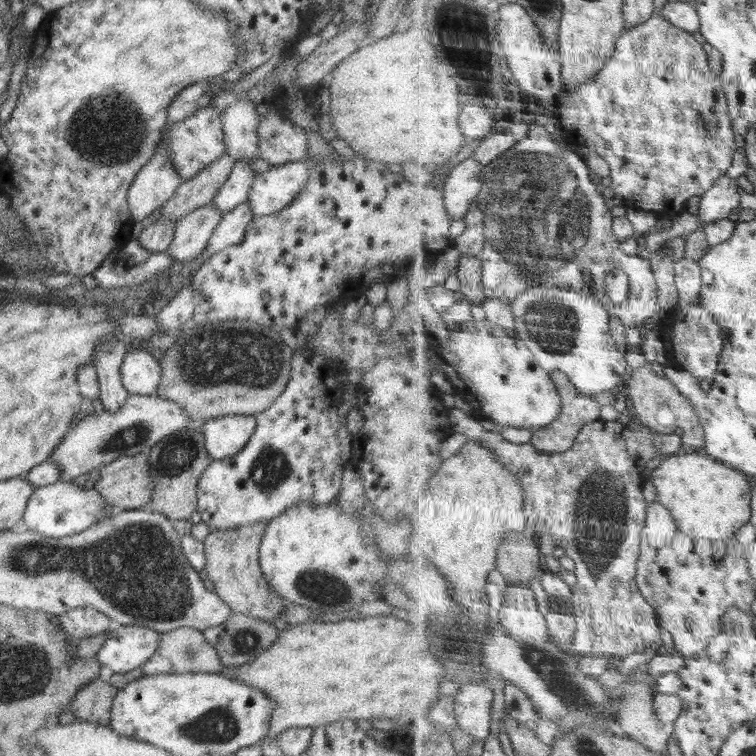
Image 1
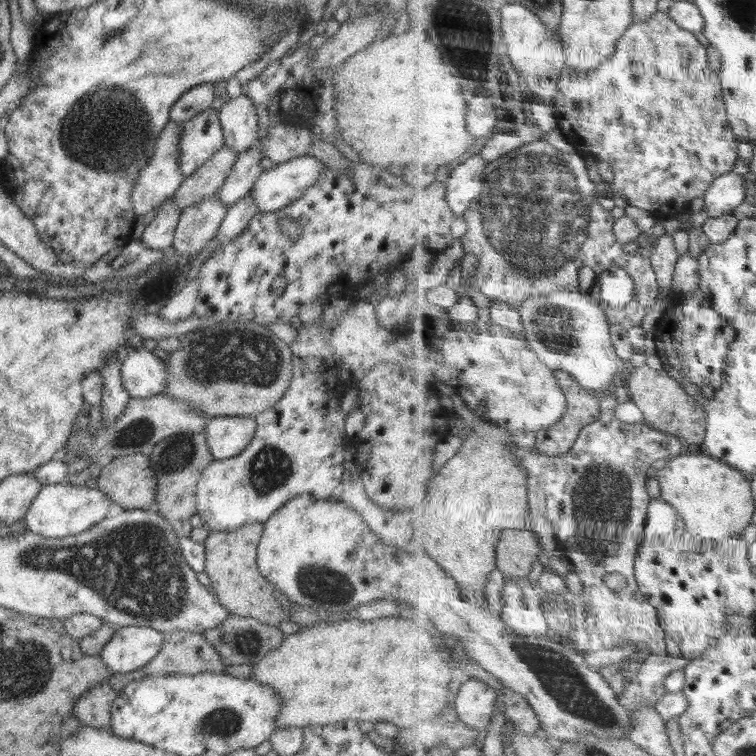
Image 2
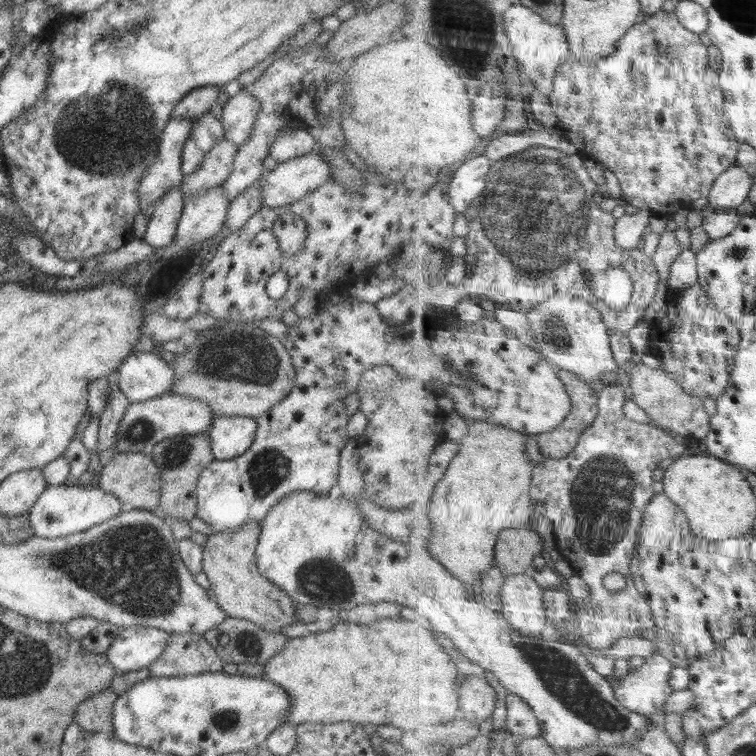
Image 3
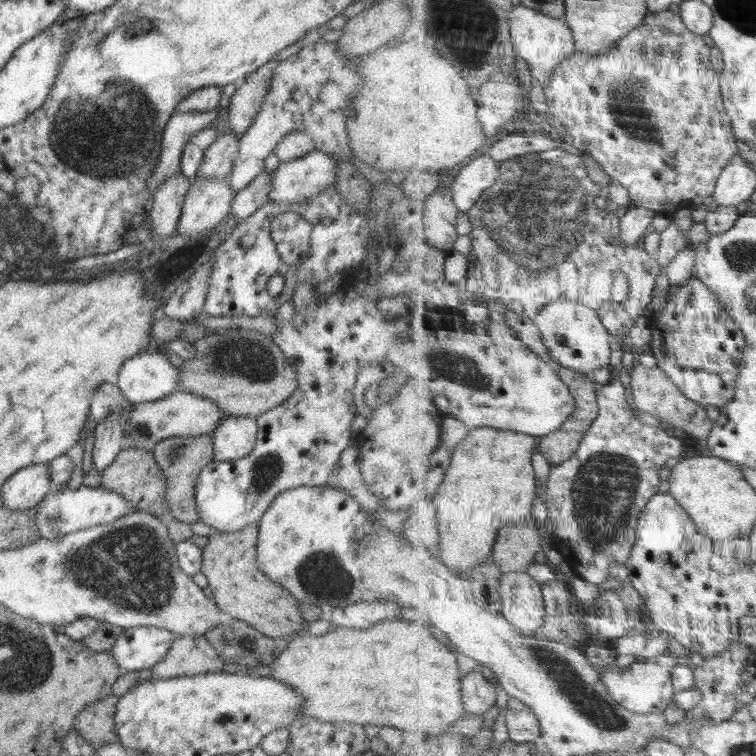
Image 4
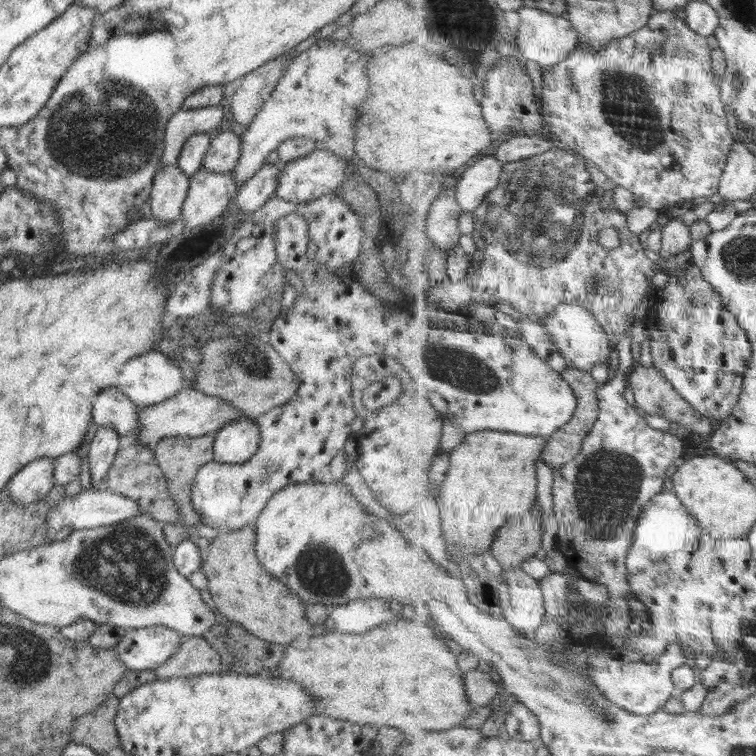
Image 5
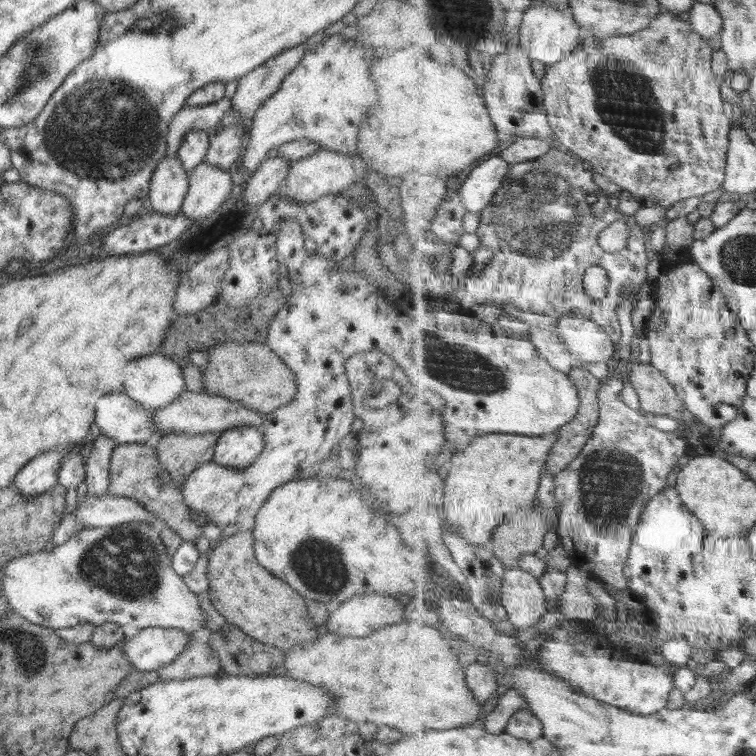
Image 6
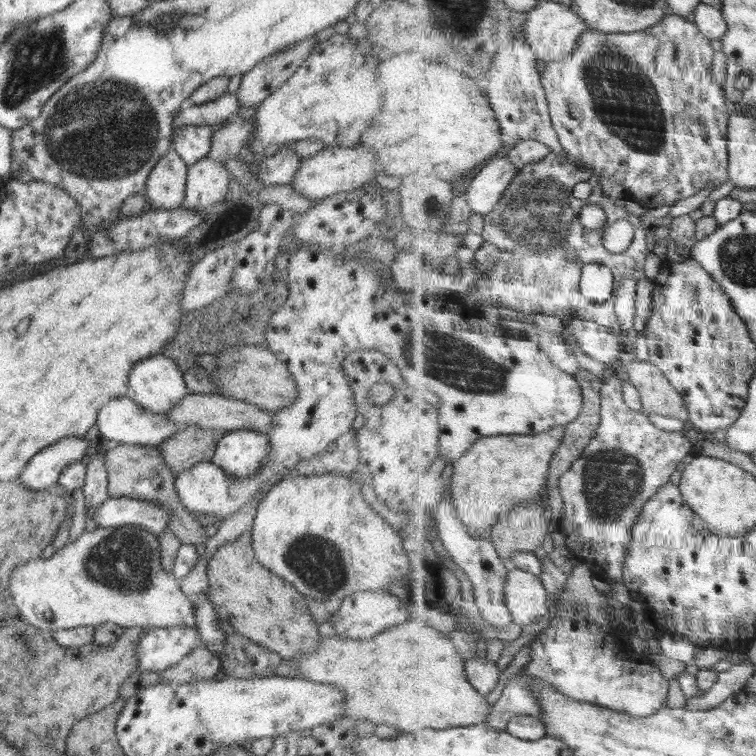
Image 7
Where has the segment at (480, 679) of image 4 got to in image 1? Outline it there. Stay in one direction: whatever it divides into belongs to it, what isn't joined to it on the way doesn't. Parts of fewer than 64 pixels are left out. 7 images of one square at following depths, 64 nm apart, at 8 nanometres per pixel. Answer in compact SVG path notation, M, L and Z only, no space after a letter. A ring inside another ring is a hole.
M470 682L456 690L456 720L472 739L488 740L492 732L494 690L486 684Z

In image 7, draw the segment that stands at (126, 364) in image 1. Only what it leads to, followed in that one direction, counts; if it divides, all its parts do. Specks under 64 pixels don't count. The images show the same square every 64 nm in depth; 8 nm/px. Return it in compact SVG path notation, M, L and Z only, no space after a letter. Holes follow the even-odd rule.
M164 354L154 355L134 363L128 373L126 396L134 400L141 408L164 415L174 405L179 404L182 397L189 392L183 377L184 371Z

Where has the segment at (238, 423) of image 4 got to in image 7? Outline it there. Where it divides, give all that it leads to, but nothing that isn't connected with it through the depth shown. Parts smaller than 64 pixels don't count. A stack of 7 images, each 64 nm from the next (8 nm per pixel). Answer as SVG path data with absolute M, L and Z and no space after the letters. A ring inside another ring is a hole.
M251 429L228 431L223 434L222 439L219 441L211 463L222 468L229 476L241 480L241 478L248 478L255 474L258 468L263 466L268 451L270 451L270 446L267 434L252 431Z

